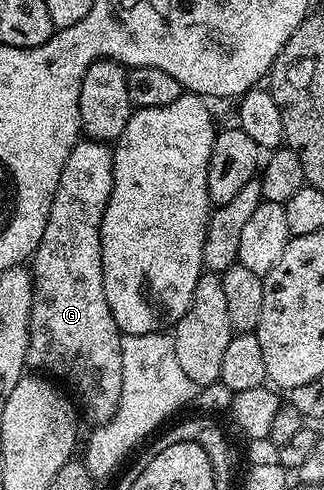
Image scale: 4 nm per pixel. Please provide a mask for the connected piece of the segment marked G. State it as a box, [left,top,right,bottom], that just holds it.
[27,137,123,425]

